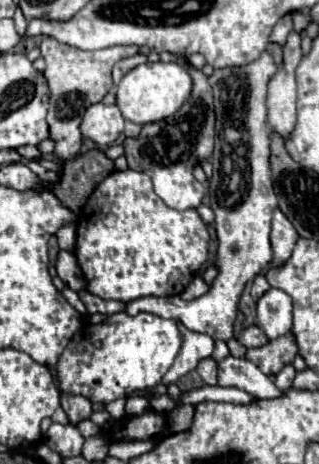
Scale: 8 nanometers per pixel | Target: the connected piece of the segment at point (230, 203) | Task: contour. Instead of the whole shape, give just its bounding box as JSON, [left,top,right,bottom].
[125,53,277,341]

